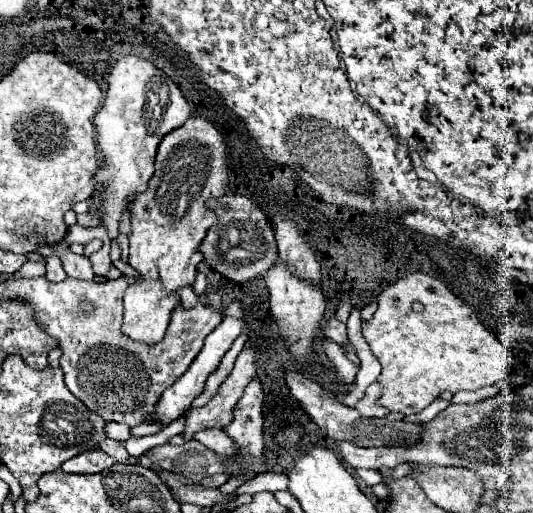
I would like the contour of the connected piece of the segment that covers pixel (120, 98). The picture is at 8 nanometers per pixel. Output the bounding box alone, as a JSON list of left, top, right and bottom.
[94,54,192,236]

